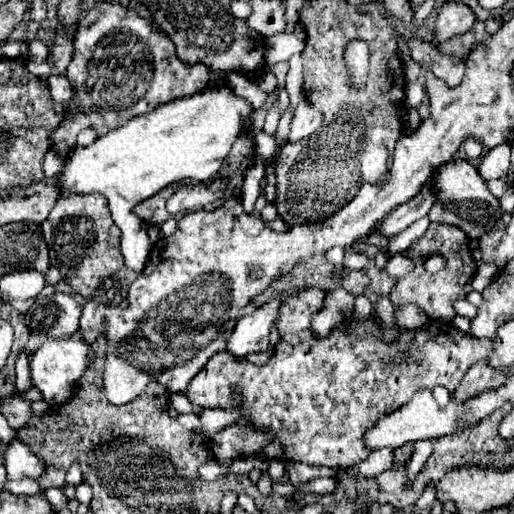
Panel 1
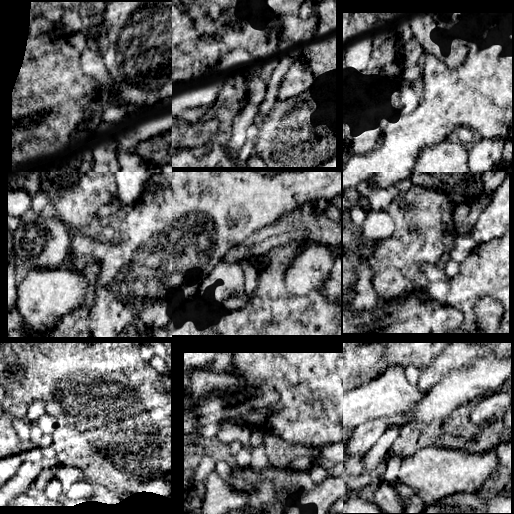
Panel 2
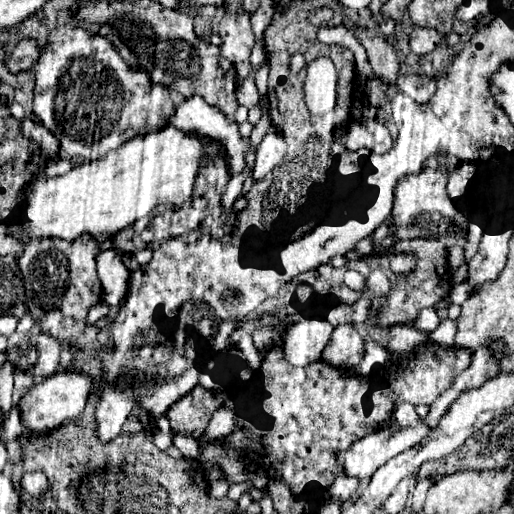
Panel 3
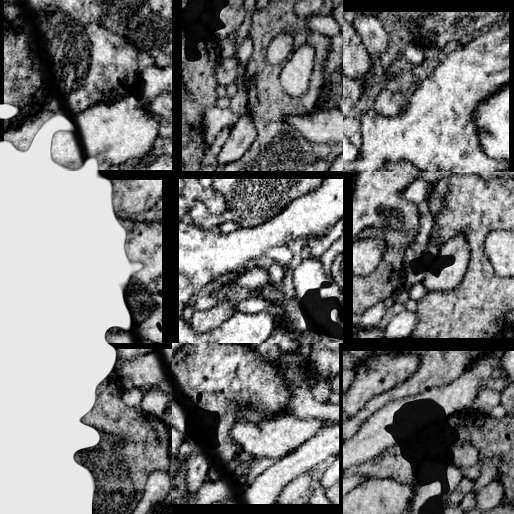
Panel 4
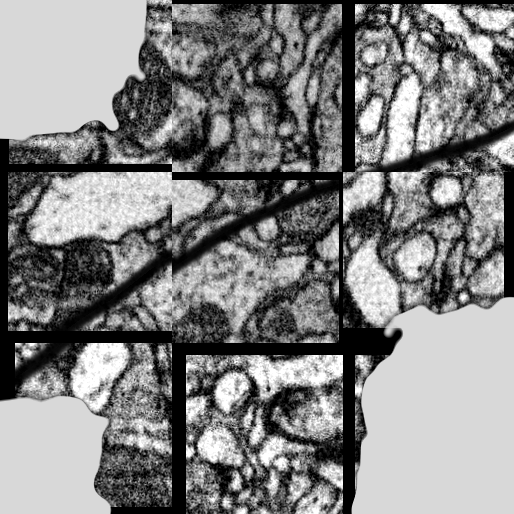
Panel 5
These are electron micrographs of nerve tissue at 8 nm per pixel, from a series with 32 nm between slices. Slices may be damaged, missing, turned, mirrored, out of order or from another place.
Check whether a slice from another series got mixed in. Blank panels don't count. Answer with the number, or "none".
none

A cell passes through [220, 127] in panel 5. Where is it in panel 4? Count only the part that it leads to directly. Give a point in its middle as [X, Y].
[153, 81]

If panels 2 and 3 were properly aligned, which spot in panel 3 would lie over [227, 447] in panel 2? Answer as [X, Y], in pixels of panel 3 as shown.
[236, 504]

